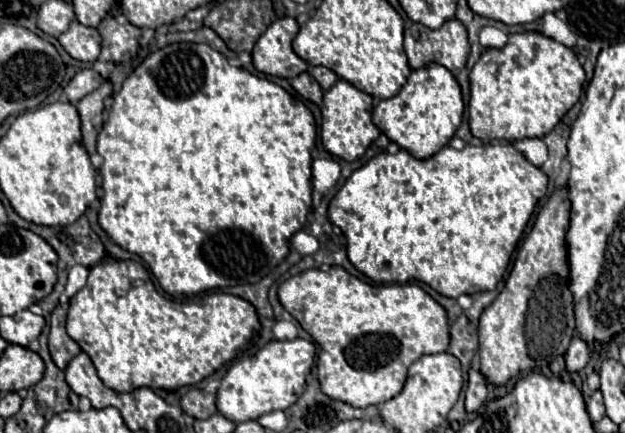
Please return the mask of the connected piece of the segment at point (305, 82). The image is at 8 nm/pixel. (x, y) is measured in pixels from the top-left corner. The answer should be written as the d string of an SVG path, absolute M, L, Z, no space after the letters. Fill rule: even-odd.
M301 73L295 79L291 79L291 87L307 101L321 105L323 103L323 89L319 87L319 83L309 75L309 73Z

